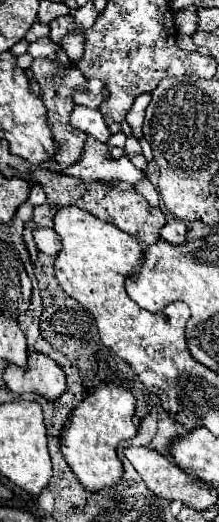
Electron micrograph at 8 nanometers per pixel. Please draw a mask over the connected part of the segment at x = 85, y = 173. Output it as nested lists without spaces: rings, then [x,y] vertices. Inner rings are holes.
[[[87,137],[85,151],[75,165],[61,169],[57,161],[49,159],[43,163],[43,167],[77,177],[85,183],[91,183],[91,181],[113,183],[113,187],[123,187],[123,191],[131,191],[131,189],[135,189],[135,185],[139,181],[147,179],[145,171],[137,169],[125,155],[121,159],[113,159],[107,145],[93,137]]]

